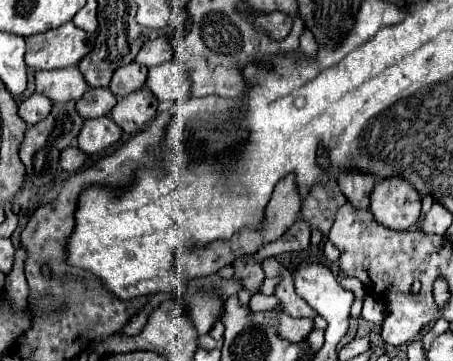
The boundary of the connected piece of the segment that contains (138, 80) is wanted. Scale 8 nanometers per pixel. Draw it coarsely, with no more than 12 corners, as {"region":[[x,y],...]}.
{"region":[[132,61],[112,77],[110,91],[126,97],[146,85],[148,67]]}

